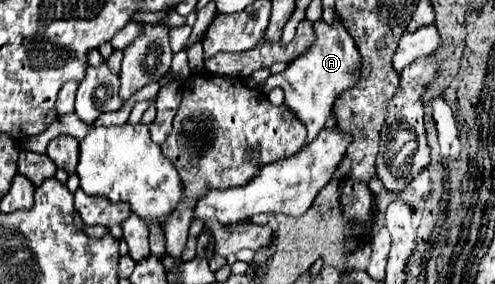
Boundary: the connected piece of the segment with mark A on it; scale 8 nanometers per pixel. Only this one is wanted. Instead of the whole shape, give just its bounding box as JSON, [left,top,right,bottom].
[263,20,361,142]

